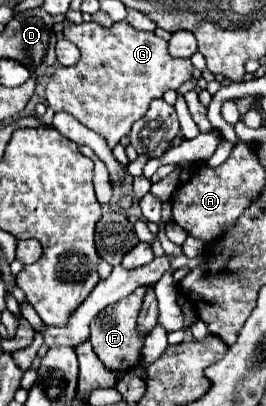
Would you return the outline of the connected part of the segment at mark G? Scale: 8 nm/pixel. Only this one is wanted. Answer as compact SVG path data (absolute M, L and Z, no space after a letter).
M67 20L63 36L67 40L71 40L81 50L81 58L77 64L67 66L67 68L57 68L51 74L49 84L45 88L45 98L55 112L69 112L83 126L101 134L107 140L109 148L115 148L119 144L119 140L131 132L133 122L139 120L141 116L145 116L151 100L161 98L167 90L177 90L183 82L187 82L191 78L191 68L193 68L191 60L177 60L177 58L169 56L167 42L163 38L155 36L153 32L135 30L125 20L113 24L111 28L103 28L95 22L71 24Z

